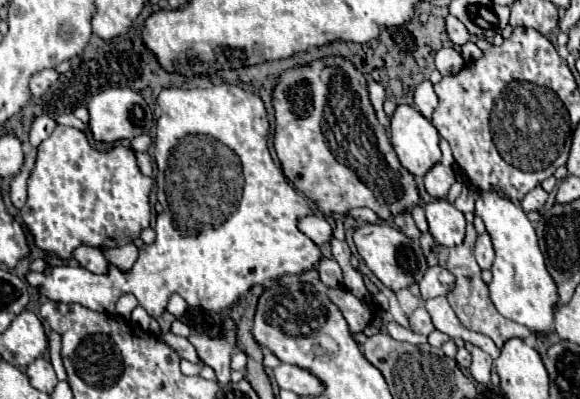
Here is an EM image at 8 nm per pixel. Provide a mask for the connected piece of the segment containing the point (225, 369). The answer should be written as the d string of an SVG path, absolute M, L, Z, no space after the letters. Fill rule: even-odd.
M230 315L222 319L222 333L218 337L190 335L190 343L196 347L204 365L216 371L220 383L230 383L230 357L236 351L236 325Z

